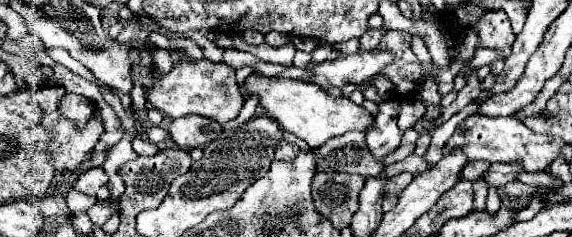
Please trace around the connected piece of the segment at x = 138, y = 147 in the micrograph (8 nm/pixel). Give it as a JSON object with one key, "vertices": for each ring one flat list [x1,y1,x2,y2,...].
{"vertices":[[135,138,133,140,133,150,139,156,151,156,151,154,157,154,159,152,159,146,157,144,151,144,151,142,147,142,147,140,143,140,143,138]]}

